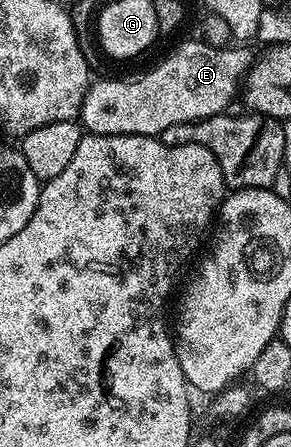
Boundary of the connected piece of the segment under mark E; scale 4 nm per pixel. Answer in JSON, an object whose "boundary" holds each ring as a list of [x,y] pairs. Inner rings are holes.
{"boundary":[[[200,38],[185,40],[162,64],[130,80],[97,80],[90,83],[81,103],[80,123],[89,134],[159,134],[167,126],[179,126],[222,115],[238,99],[243,81],[250,74],[255,55],[249,46],[216,48]]]}

